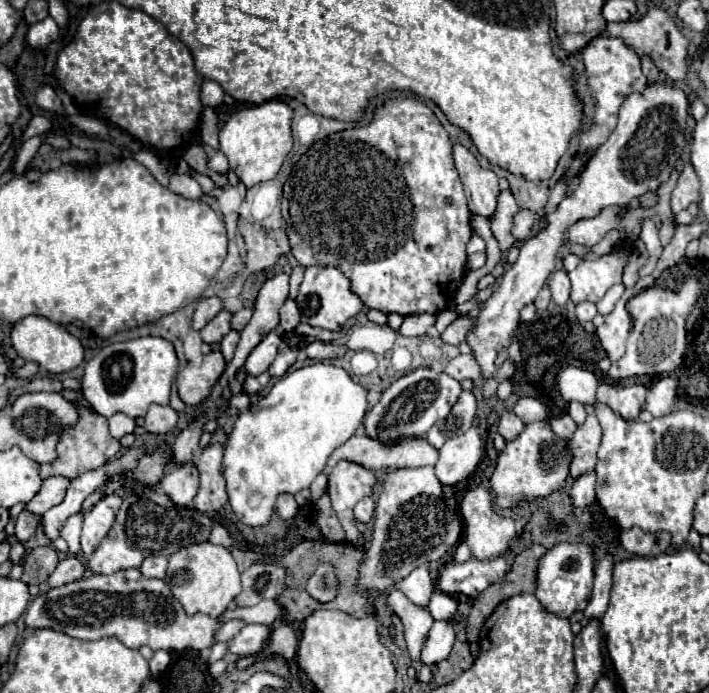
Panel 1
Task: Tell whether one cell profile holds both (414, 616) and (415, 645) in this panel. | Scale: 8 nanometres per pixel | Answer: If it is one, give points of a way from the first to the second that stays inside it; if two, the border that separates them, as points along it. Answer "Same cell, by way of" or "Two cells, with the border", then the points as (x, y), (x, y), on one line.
Same cell, by way of (414, 631)

